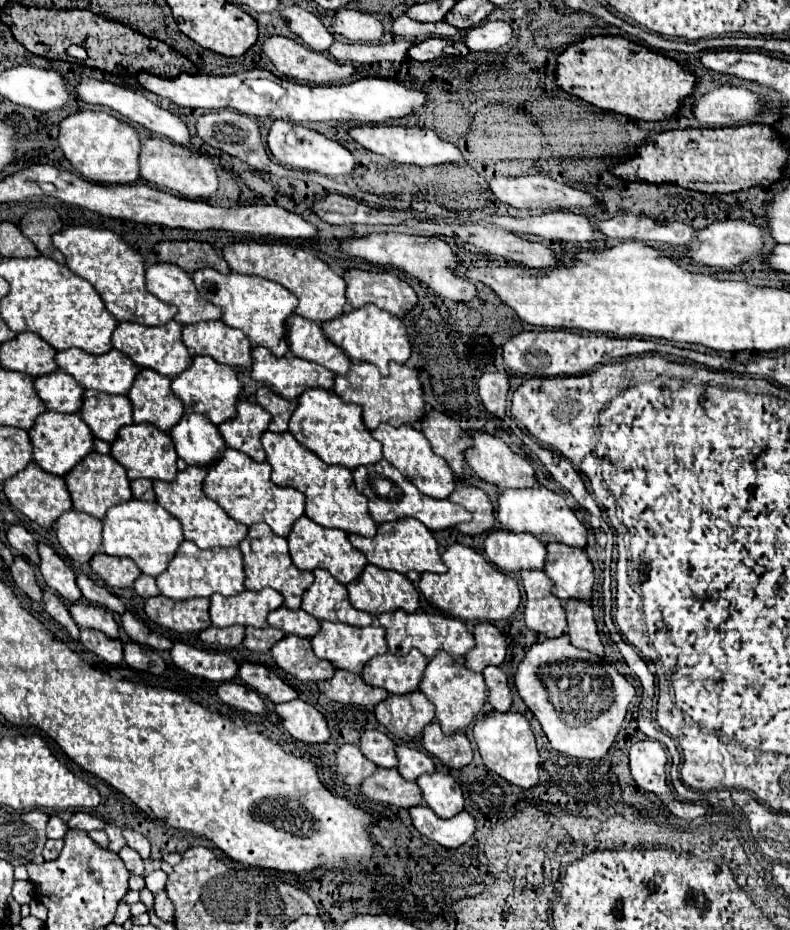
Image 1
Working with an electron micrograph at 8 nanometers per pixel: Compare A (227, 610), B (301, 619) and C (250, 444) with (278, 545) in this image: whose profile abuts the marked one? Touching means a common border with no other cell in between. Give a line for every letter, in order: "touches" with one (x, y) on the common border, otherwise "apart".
A: touches (269, 587)
B: touches (289, 607)
C: apart

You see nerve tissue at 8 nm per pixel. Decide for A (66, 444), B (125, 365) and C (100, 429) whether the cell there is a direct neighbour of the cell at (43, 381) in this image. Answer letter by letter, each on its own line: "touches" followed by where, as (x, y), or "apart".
A: touches (61, 412)
B: touches (73, 377)
C: touches (80, 401)

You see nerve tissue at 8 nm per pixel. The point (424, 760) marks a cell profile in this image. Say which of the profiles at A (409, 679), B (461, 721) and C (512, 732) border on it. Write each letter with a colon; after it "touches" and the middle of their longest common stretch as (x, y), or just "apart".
A: apart
B: apart
C: apart

